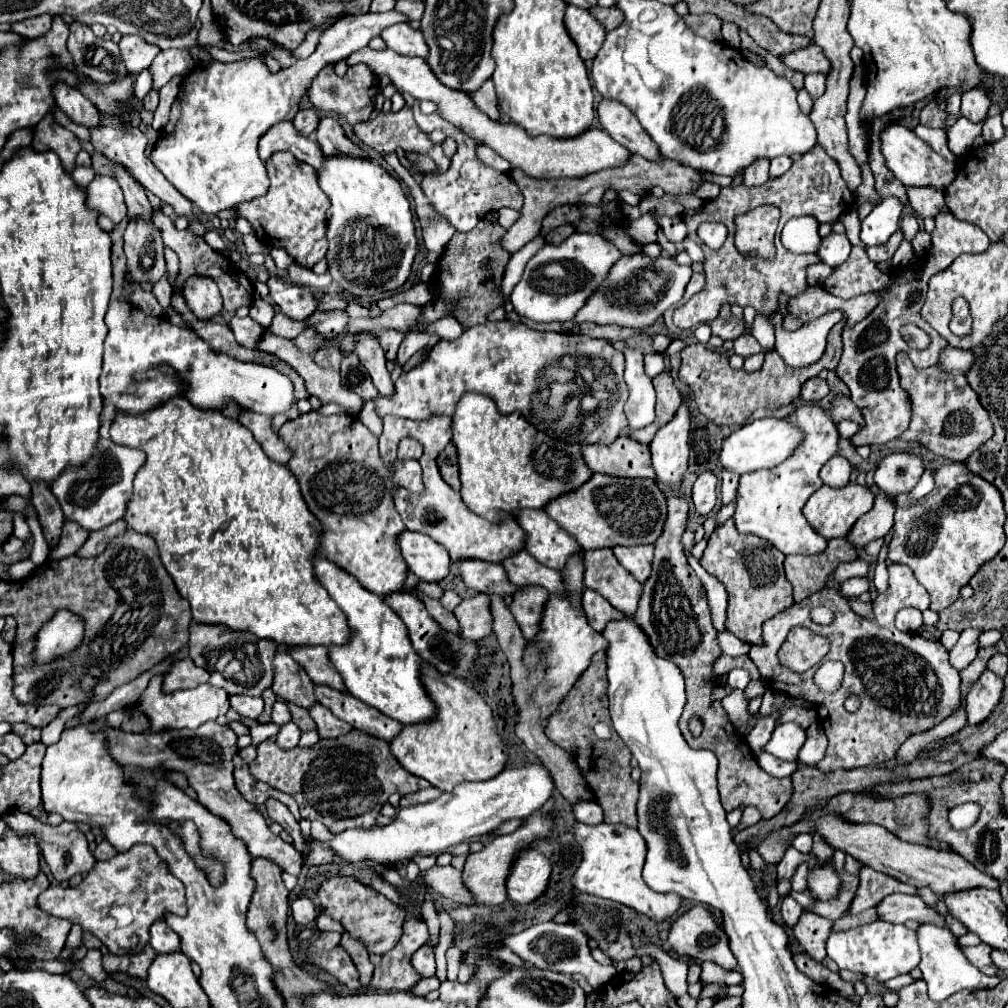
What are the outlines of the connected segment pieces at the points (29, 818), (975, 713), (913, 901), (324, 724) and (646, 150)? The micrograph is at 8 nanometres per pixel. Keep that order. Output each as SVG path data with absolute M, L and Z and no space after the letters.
M10 810L6 816L4 816L6 824L16 830L18 834L32 834L42 850L42 856L52 872L52 876L58 880L58 882L64 882L64 880L70 880L74 874L86 874L88 870L92 870L92 866L96 864L92 852L88 850L88 842L86 842L86 836L78 830L76 824L70 824L70 822L62 822L60 826L50 826L50 824L44 824L40 822L36 816L32 814L24 814L24 812L18 812L18 810Z
M984 670L984 674L980 674L976 682L972 682L966 694L966 714L970 726L976 726L988 718L1002 696L1002 688L1002 678L990 670Z
M892 894L878 904L880 920L888 920L894 924L902 924L906 920L918 920L926 924L946 926L946 918L932 906L924 904L920 896L910 894Z
M322 704L312 706L312 710L308 710L308 714L312 716L312 720L316 722L318 734L320 738L336 738L342 734L348 734L348 730L352 730L350 724L346 724L344 720L336 718L328 708L324 708Z
M602 98L602 102L598 104L598 120L600 126L632 154L640 154L648 160L660 158L658 146L652 142L652 138L648 138L646 130L640 126L632 110L628 110L628 106L624 106L622 102Z

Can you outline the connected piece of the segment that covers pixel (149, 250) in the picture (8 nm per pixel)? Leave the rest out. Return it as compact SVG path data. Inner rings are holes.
M154 212L148 222L130 218L124 230L124 252L128 258L128 272L134 282L156 282L166 272L164 242L154 224Z

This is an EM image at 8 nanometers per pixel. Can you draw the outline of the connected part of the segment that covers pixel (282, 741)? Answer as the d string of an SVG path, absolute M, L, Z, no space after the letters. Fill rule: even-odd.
M288 722L284 726L280 726L280 732L276 734L276 744L284 750L290 750L290 748L296 748L298 742L300 742L300 728L294 724L294 722Z

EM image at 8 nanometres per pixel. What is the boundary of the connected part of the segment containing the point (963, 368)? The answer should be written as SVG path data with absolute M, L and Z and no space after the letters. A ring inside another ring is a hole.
M948 344L940 352L940 362L936 366L940 366L940 370L956 370L956 374L966 374L968 366L972 366L972 350L956 350Z

